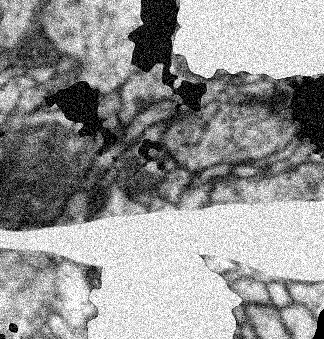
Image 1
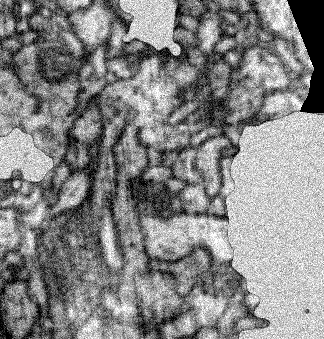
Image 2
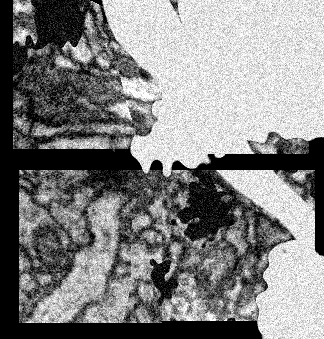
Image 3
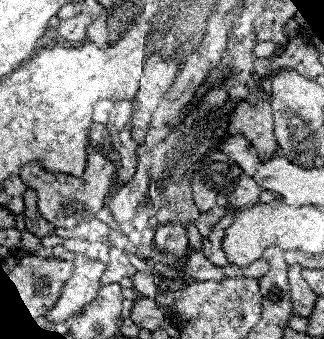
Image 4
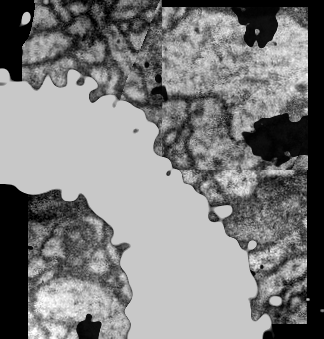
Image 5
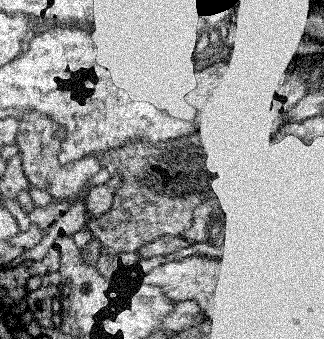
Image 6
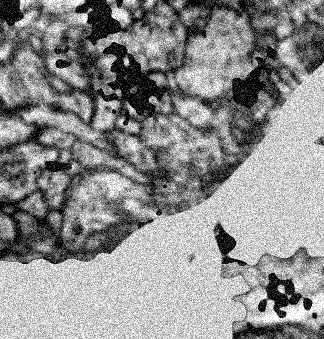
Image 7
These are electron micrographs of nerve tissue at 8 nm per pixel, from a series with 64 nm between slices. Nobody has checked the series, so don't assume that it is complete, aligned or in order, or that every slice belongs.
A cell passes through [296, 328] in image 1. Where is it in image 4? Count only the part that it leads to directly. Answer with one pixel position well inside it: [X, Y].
[323, 321]

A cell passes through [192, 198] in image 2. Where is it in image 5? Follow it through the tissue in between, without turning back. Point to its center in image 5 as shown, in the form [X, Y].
[97, 265]

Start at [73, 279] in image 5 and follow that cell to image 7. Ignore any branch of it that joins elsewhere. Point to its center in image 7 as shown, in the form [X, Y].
[222, 52]

